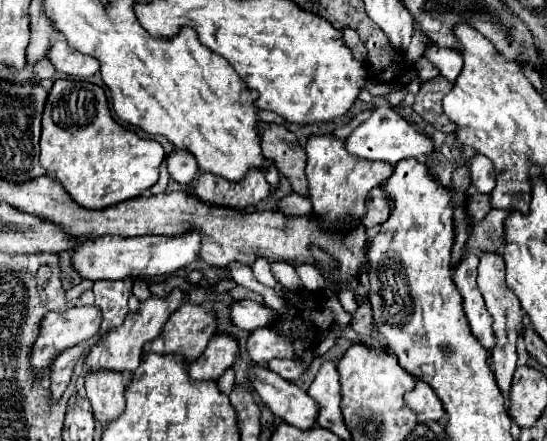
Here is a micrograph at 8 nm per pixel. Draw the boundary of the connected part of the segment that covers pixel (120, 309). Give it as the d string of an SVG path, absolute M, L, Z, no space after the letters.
M123 278L119 282L107 282L107 280L99 280L93 284L93 292L95 292L95 306L101 308L103 312L103 324L97 336L93 336L91 340L87 340L89 346L99 342L101 334L107 334L107 330L121 326L129 308L127 308L127 300L131 296L131 278Z

